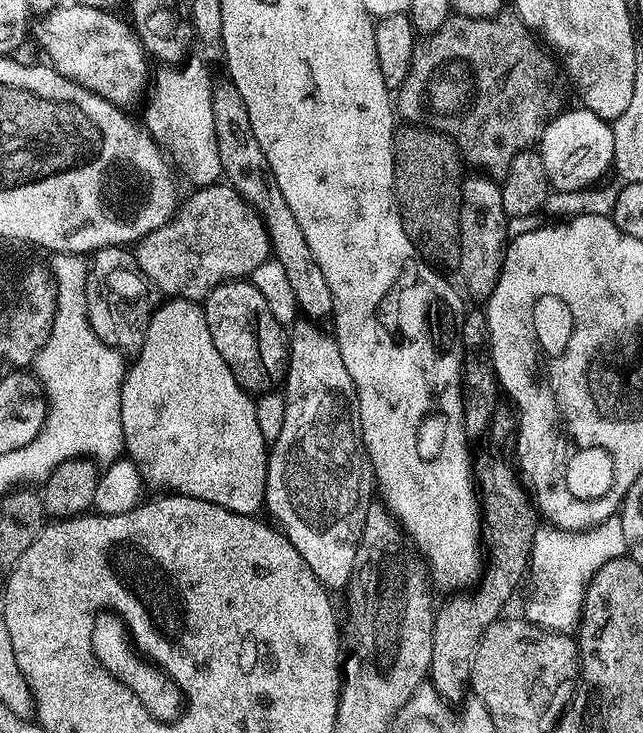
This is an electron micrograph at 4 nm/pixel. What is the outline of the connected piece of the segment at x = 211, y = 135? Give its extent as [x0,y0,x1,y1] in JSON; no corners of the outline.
[142,60,222,189]

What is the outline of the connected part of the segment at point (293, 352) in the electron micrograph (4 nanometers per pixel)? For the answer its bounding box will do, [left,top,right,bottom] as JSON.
[264,322,374,590]

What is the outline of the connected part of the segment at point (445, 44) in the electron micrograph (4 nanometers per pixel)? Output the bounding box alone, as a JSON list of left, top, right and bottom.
[394,15,565,178]

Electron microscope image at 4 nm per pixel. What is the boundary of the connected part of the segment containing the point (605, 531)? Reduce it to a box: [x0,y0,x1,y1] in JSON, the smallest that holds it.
[523,515,627,633]

